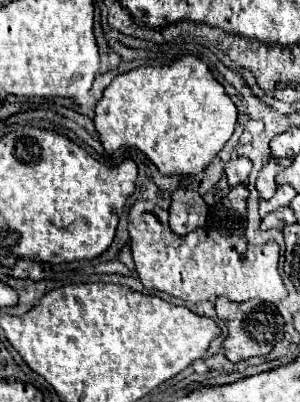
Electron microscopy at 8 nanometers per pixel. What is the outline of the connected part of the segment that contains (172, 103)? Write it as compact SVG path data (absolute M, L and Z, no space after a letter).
M188 54L174 64L141 65L136 70L120 74L104 90L102 100L96 104L94 126L100 134L100 142L108 154L122 146L134 146L146 154L146 158L160 170L164 176L194 176L202 172L212 158L224 148L230 140L238 120L238 110L234 102L226 96L224 86L212 76L208 66Z

